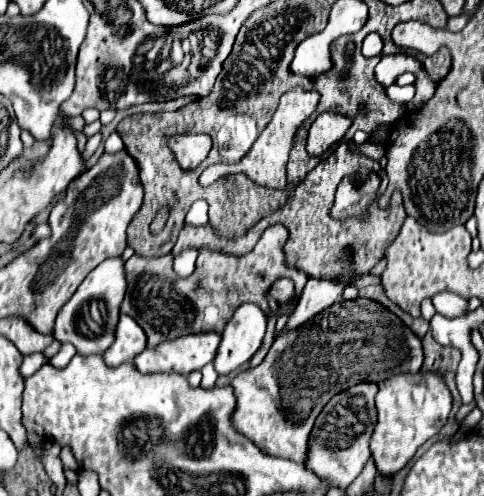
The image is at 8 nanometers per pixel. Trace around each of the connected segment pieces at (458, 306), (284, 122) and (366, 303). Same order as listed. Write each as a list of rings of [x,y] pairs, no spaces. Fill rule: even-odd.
[[[440,292],[436,296],[430,298],[436,312],[444,314],[444,316],[460,316],[466,312],[466,300],[454,292]]]
[[[292,88],[292,90],[288,90],[280,98],[280,104],[278,104],[278,110],[276,110],[274,118],[264,128],[264,132],[254,142],[254,146],[248,150],[248,154],[240,162],[236,162],[236,164],[212,164],[212,166],[206,166],[204,172],[202,172],[202,176],[200,176],[200,184],[214,184],[216,180],[220,180],[224,176],[244,174],[244,176],[248,176],[258,186],[286,189],[289,186],[286,178],[286,167],[290,150],[293,147],[296,130],[316,110],[318,98],[320,98],[320,94],[316,90],[304,90],[304,88]]]
[[[366,298],[334,302],[332,308],[326,308],[324,312],[316,314],[312,320],[298,326],[296,330],[282,332],[270,346],[260,366],[244,370],[232,380],[232,388],[236,394],[236,412],[232,418],[236,430],[248,436],[264,454],[304,464],[308,436],[314,426],[314,420],[334,394],[344,392],[360,382],[380,384],[400,372],[416,374],[420,372],[422,362],[422,338],[418,338],[408,326],[404,326],[396,314]]]

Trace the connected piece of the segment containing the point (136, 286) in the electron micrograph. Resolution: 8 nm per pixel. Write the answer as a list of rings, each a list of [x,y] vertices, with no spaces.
[[[272,226],[262,234],[262,240],[254,246],[252,252],[244,256],[228,256],[212,252],[210,248],[198,250],[196,270],[190,278],[178,278],[170,264],[170,254],[162,258],[138,258],[132,256],[126,262],[126,280],[128,292],[120,308],[122,314],[132,316],[146,332],[148,346],[158,346],[164,340],[172,340],[196,332],[222,332],[234,310],[244,302],[256,302],[268,314],[266,294],[272,284],[280,278],[290,278],[300,296],[308,276],[298,268],[290,268],[284,256],[288,232],[284,226]]]

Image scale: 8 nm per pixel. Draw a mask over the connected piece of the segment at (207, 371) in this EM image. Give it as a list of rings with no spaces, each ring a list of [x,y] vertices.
[[[206,364],[200,372],[202,372],[202,384],[200,384],[200,386],[202,386],[202,388],[212,388],[214,382],[216,382],[216,378],[218,378],[214,366],[212,366],[212,364]]]

